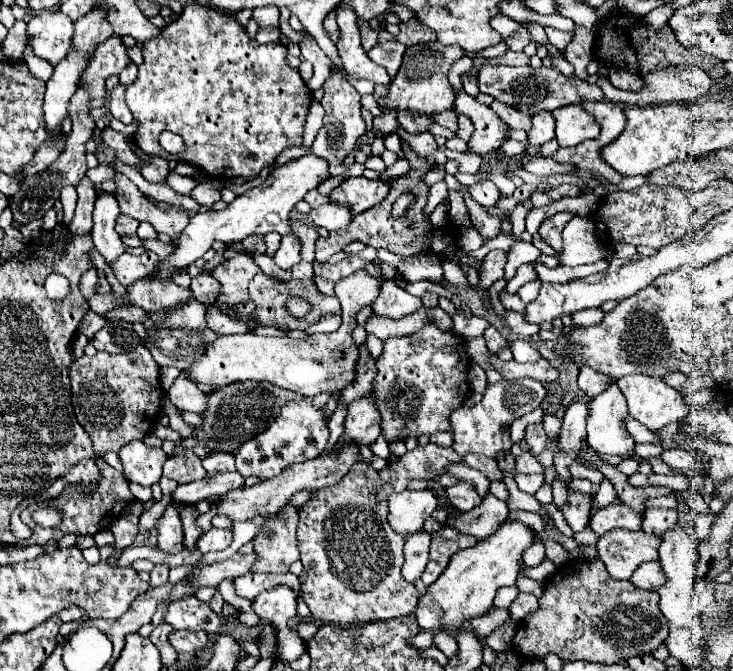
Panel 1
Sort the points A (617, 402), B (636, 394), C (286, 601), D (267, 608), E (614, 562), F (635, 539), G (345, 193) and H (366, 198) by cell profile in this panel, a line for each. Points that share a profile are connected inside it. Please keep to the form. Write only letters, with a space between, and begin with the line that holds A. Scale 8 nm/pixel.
A
B
C D
E F
G H

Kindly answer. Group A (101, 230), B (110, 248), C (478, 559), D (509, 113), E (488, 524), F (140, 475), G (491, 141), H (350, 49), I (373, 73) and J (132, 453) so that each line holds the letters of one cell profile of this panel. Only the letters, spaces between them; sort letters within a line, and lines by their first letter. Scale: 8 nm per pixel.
A B
C
D
E
F J
G
H I

